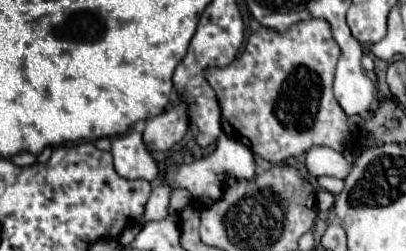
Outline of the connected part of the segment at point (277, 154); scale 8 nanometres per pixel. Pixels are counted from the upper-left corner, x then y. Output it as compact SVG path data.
M310 18L310 20L304 20L304 22L298 22L294 26L290 26L286 32L276 32L272 28L264 28L260 26L256 32L250 34L248 42L246 42L246 48L242 52L242 56L232 62L230 66L226 68L206 68L204 72L204 78L208 80L208 84L212 86L212 90L216 92L216 98L220 102L220 108L222 108L222 130L224 134L228 134L230 138L242 142L244 146L248 146L254 154L262 156L264 160L272 162L272 164L280 164L284 162L286 158L292 158L292 156L300 156L304 154L310 146L314 144L320 144L320 146L328 146L328 148L334 148L338 152L342 152L344 148L348 148L352 144L352 138L350 138L350 126L346 124L346 114L344 110L340 110L340 104L336 102L334 94L332 94L332 80L334 80L334 70L336 70L336 62L340 58L340 46L336 44L334 36L332 36L332 28L330 24L324 20L324 18Z

